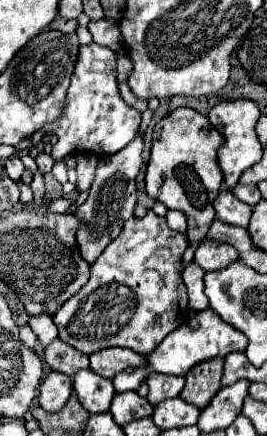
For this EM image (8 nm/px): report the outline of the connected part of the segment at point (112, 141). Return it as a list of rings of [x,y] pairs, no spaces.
[[[95,42],[79,46],[79,56],[73,68],[73,76],[67,88],[67,100],[61,118],[47,124],[45,130],[53,136],[51,156],[61,160],[69,154],[93,152],[97,156],[109,156],[125,148],[139,130],[141,112],[127,106],[117,88],[117,70],[115,70],[115,52],[99,46]]]

